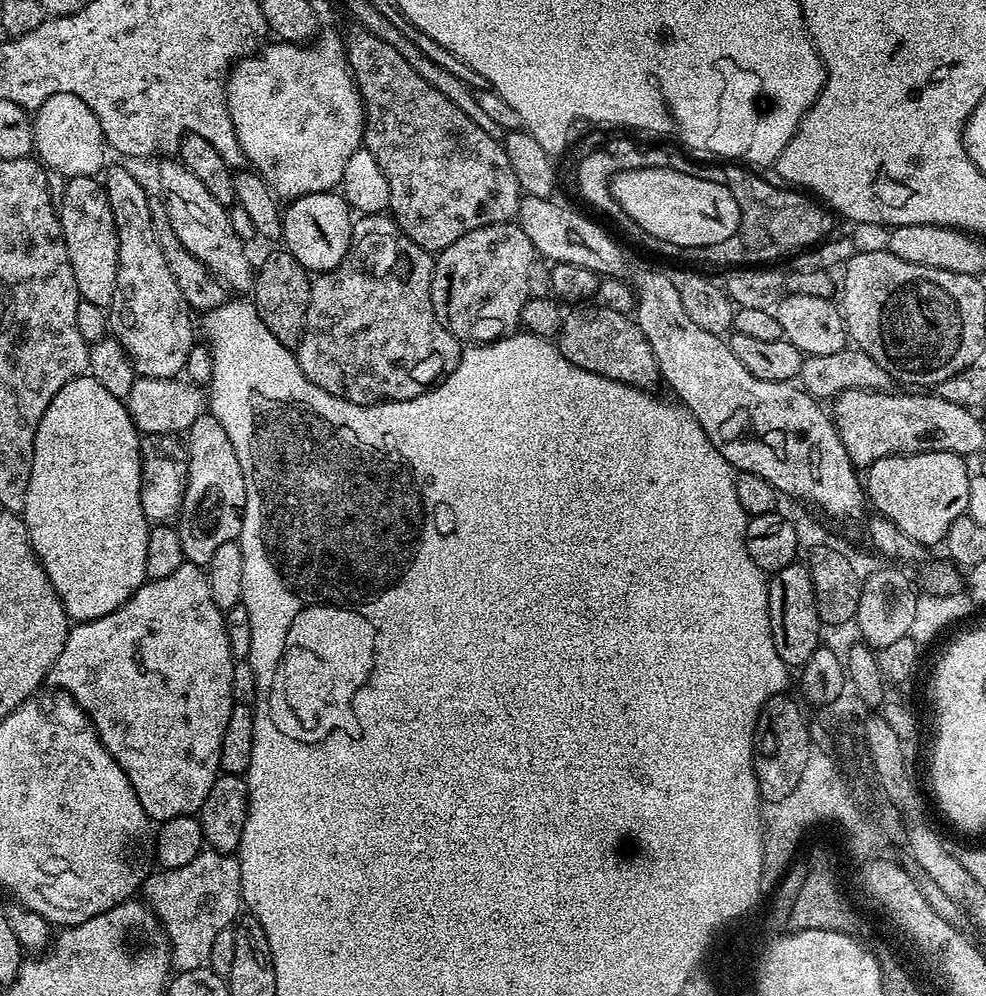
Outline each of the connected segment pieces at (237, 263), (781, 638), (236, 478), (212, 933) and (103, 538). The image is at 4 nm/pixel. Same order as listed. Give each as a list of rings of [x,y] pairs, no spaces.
[[[164,158],[159,164],[160,188],[164,191],[162,199],[168,208],[170,226],[174,226],[174,234],[178,234],[178,242],[182,242],[194,258],[202,261],[225,289],[233,288],[236,294],[251,293],[254,288],[254,264],[252,268],[248,252],[228,217],[229,209],[214,202],[206,186],[202,186],[202,182],[198,182],[198,178],[194,178],[194,174],[190,174],[179,159]]]
[[[797,562],[786,566],[768,580],[768,617],[778,658],[782,658],[789,669],[802,669],[822,644],[820,609],[816,603],[816,591],[812,589],[812,575],[807,563]]]
[[[210,414],[199,416],[186,433],[188,450],[188,483],[184,485],[184,500],[178,513],[178,531],[185,561],[207,566],[212,561],[218,546],[222,542],[239,541],[242,522],[244,521],[244,503],[246,502],[246,482],[242,474],[242,466],[238,466],[238,454],[234,454],[234,446],[230,438],[226,438],[226,430]]]
[[[205,850],[186,866],[160,868],[144,880],[143,899],[160,919],[172,945],[172,967],[176,972],[198,970],[207,965],[214,938],[232,928],[242,912],[242,878],[235,855]]]
[[[91,374],[75,376],[58,394],[54,394],[54,402],[46,406],[46,414],[42,414],[42,422],[38,426],[38,434],[34,442],[34,466],[30,470],[30,490],[26,490],[26,506],[22,519],[28,528],[28,537],[32,539],[32,548],[40,560],[40,565],[46,570],[54,590],[60,595],[64,609],[68,611],[73,621],[97,620],[125,604],[140,587],[146,583],[146,550],[148,549],[148,534],[150,522],[142,510],[142,494],[140,493],[140,442],[141,433],[136,431],[136,424],[130,418],[127,403],[123,399],[110,394],[100,381]]]

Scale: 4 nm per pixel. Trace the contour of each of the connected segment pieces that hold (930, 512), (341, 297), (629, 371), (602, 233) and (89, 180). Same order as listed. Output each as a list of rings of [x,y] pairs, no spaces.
[[[919,452],[913,456],[887,456],[878,458],[874,463],[867,465],[866,496],[876,507],[875,511],[884,516],[902,534],[910,534],[914,542],[925,546],[939,545],[943,541],[946,530],[950,530],[950,522],[954,518],[965,515],[968,511],[968,495],[970,494],[970,471],[965,457],[956,456],[953,452]]]
[[[364,214],[353,223],[352,241],[348,247],[346,258],[334,270],[321,272],[312,280],[312,297],[306,314],[306,326],[299,344],[294,351],[296,360],[300,364],[302,374],[310,378],[322,390],[326,390],[331,396],[341,395],[344,399],[355,404],[382,404],[386,400],[409,400],[415,396],[422,395],[429,388],[440,383],[445,376],[456,369],[462,355],[461,341],[447,328],[443,322],[436,317],[436,311],[432,305],[432,266],[434,263],[433,253],[419,248],[402,229],[396,225],[395,220],[388,214]]]
[[[580,306],[569,311],[560,327],[560,353],[576,368],[585,368],[588,372],[623,384],[633,384],[635,388],[655,389],[655,384],[659,385],[662,377],[658,362],[654,358],[654,350],[635,319],[626,315],[623,311],[595,306]]]
[[[529,195],[521,199],[518,223],[537,253],[548,262],[573,264],[598,272],[601,277],[619,277],[624,268],[624,252],[608,237],[607,230],[602,225],[595,224],[590,217],[559,204],[557,200]]]
[[[96,176],[71,177],[58,196],[58,215],[80,298],[107,309],[116,289],[118,234],[103,183]]]

